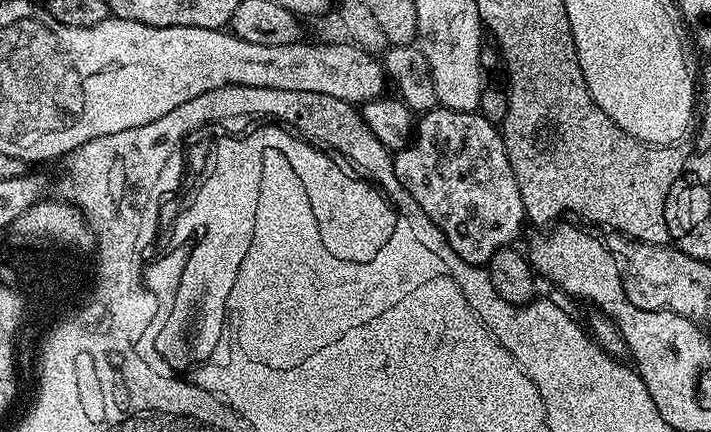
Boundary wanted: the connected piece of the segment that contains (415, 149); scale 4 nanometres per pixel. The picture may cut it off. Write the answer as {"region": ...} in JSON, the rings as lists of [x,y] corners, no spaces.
{"region":[[[431,108],[415,121],[411,142],[393,155],[392,165],[398,182],[442,230],[454,254],[484,266],[494,253],[515,241],[526,217],[501,129],[480,115],[479,111]]]}

